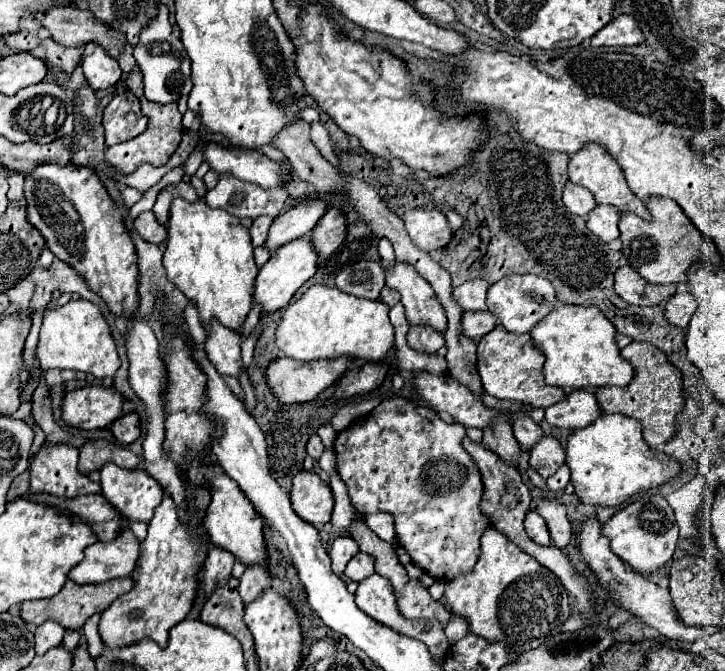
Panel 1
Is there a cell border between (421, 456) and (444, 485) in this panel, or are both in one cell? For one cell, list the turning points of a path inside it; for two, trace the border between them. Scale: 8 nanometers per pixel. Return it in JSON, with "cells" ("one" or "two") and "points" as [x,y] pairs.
{"cells":"one","points":[[434,467]]}

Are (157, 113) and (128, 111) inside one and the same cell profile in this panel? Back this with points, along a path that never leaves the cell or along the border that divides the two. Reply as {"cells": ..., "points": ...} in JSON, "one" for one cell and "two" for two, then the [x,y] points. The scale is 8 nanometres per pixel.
{"cells":"two","points":[[107,147],[132,140],[147,129],[148,118],[143,114],[140,100],[138,96],[135,96],[130,91]]}

